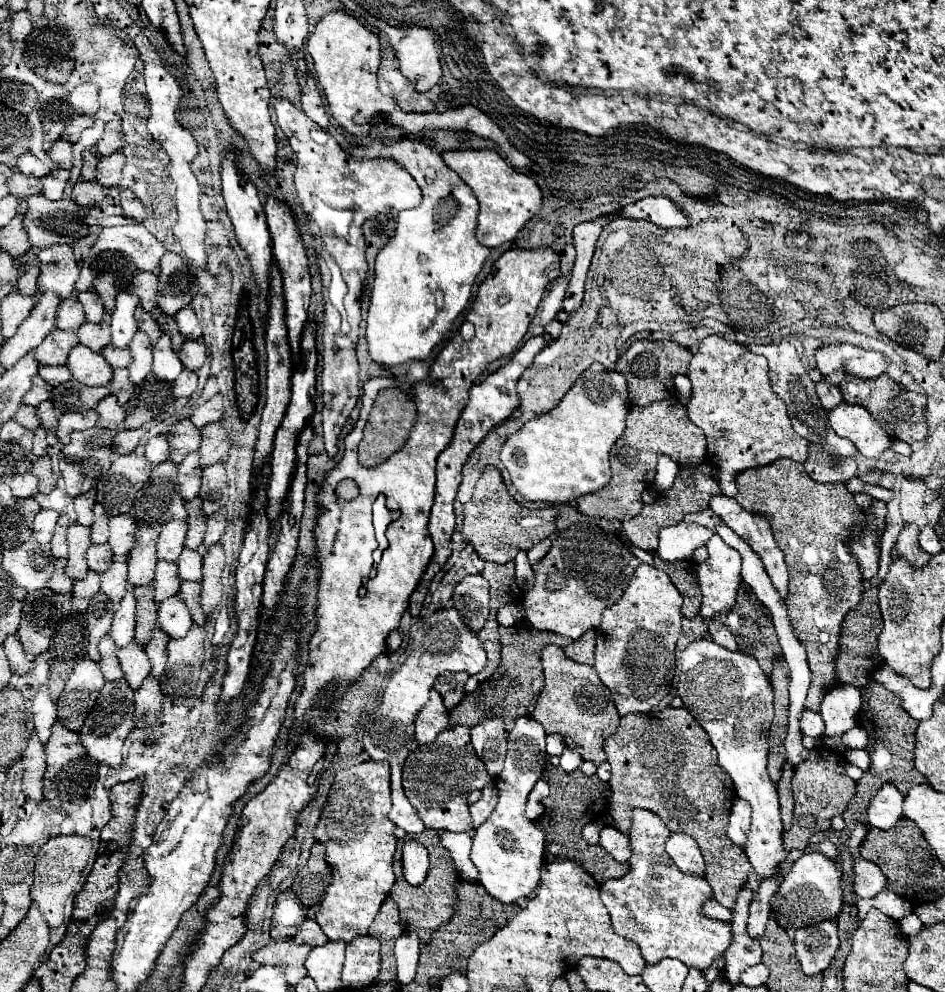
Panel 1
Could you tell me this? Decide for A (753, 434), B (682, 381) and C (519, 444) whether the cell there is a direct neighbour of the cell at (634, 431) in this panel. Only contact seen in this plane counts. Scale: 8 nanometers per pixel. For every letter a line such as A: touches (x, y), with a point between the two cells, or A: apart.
A: touches (698, 428)
B: touches (679, 402)
C: touches (610, 466)

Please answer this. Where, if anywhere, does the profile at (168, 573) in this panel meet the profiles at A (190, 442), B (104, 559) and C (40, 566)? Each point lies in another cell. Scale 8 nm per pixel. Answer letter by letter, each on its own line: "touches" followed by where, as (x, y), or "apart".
A: apart
B: apart
C: apart

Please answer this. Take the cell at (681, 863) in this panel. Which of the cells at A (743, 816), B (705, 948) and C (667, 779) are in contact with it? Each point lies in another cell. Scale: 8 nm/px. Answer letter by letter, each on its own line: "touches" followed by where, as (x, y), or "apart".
A: apart
B: touches (674, 863)
C: touches (697, 847)

